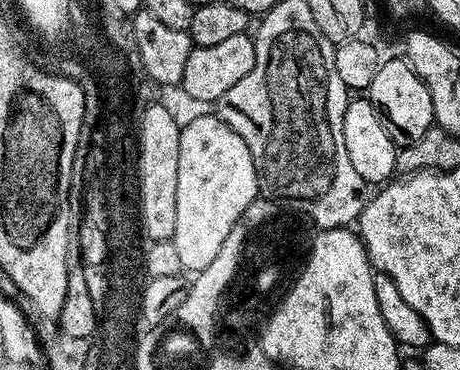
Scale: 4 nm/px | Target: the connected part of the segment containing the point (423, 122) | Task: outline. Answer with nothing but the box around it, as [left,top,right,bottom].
[368,57,435,148]

